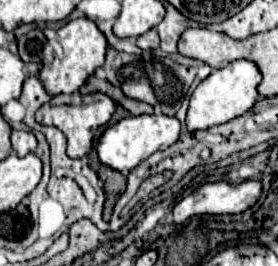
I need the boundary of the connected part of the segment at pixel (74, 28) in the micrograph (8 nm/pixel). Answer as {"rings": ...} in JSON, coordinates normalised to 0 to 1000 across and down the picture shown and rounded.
{"rings":[[[273,68],[237,83],[209,113],[144,113],[144,105],[108,113],[101,128],[72,135],[65,180],[72,180],[72,218],[86,233],[129,233],[129,218],[151,233],[144,308],[158,316],[173,353],[201,361],[201,353],[273,346],[317,301],[317,286],[331,286],[338,263],[374,241],[388,158],[331,75]]]}

